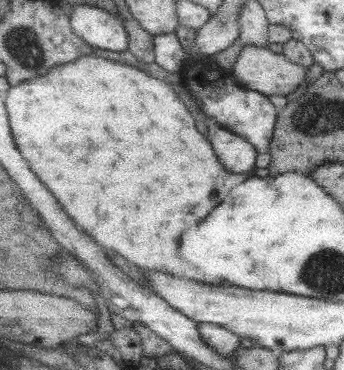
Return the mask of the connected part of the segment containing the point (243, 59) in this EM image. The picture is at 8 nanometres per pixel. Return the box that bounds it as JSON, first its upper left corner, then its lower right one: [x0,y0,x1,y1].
[229,45,307,97]

